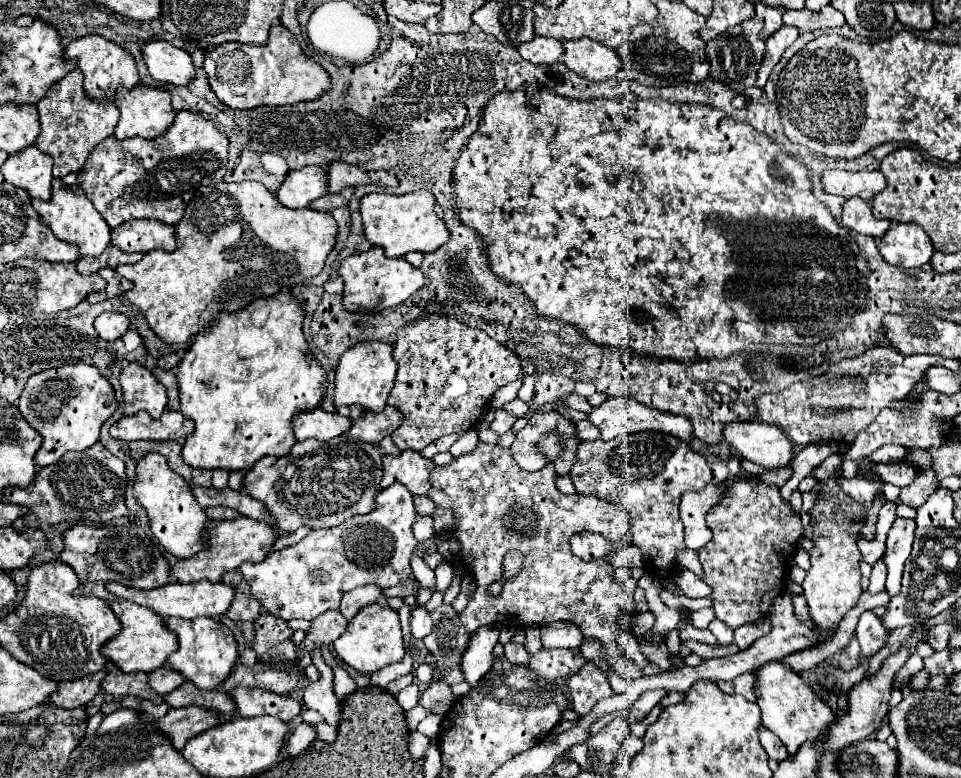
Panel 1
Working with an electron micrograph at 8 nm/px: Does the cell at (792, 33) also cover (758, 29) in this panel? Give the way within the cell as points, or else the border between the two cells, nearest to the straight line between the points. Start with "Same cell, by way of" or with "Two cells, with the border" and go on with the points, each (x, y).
Two cells, with the border (766, 48), (766, 40), (768, 40), (768, 38), (774, 32), (777, 32), (783, 25)

